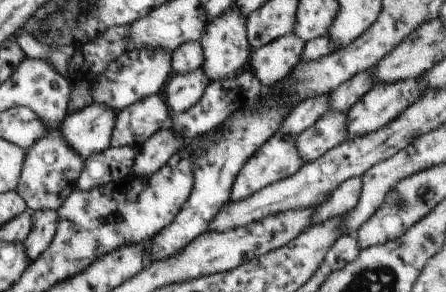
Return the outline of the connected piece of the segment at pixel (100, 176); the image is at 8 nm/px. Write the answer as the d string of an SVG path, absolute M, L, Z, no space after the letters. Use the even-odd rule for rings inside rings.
M109 146L102 153L96 153L84 160L84 169L77 181L77 188L90 191L98 185L117 182L130 175L138 148L132 146Z

